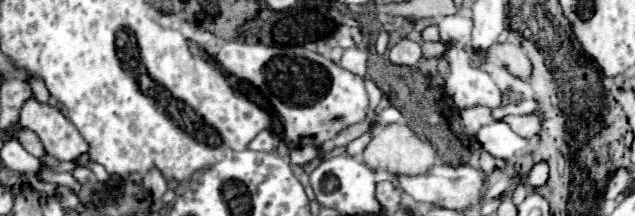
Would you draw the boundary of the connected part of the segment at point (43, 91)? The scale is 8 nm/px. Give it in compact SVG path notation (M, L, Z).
M40 77L30 79L30 87L32 87L34 97L36 97L36 99L40 99L42 103L46 103L46 101L50 99L50 93L48 93L48 89L46 89L46 83L44 83Z

